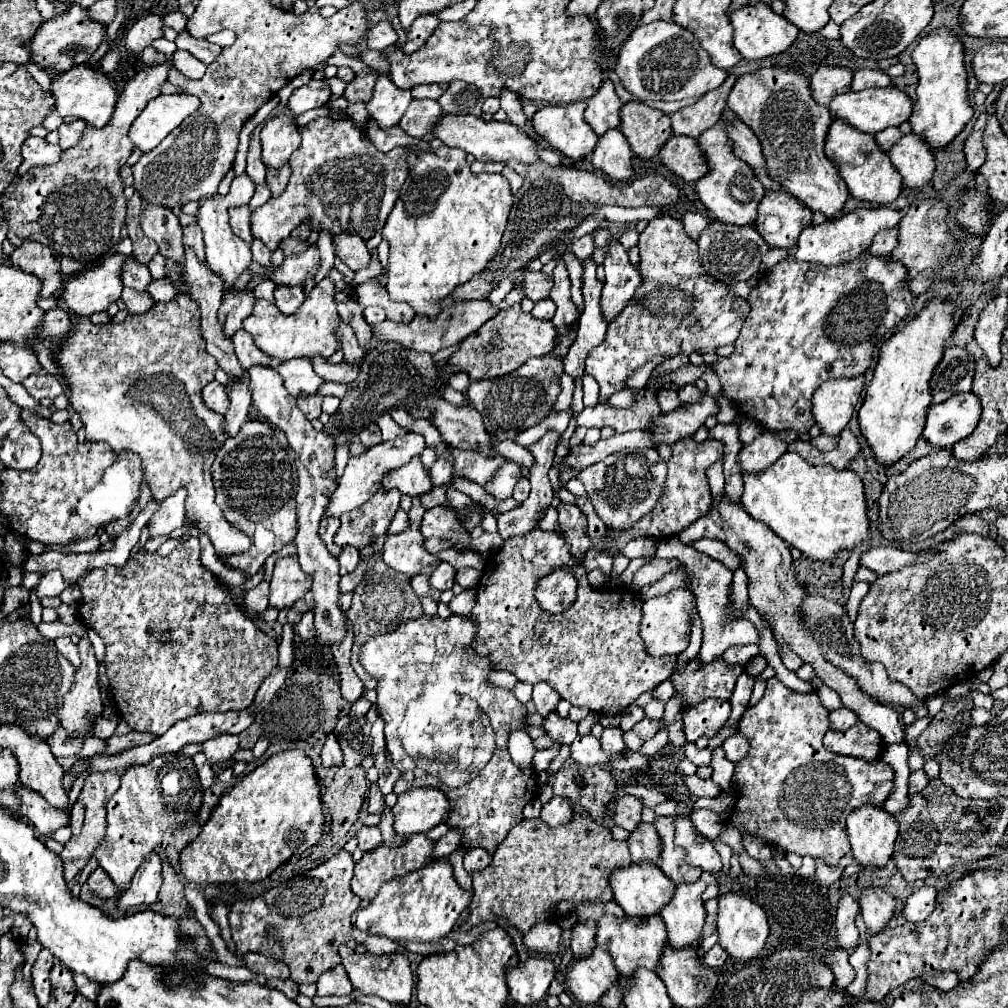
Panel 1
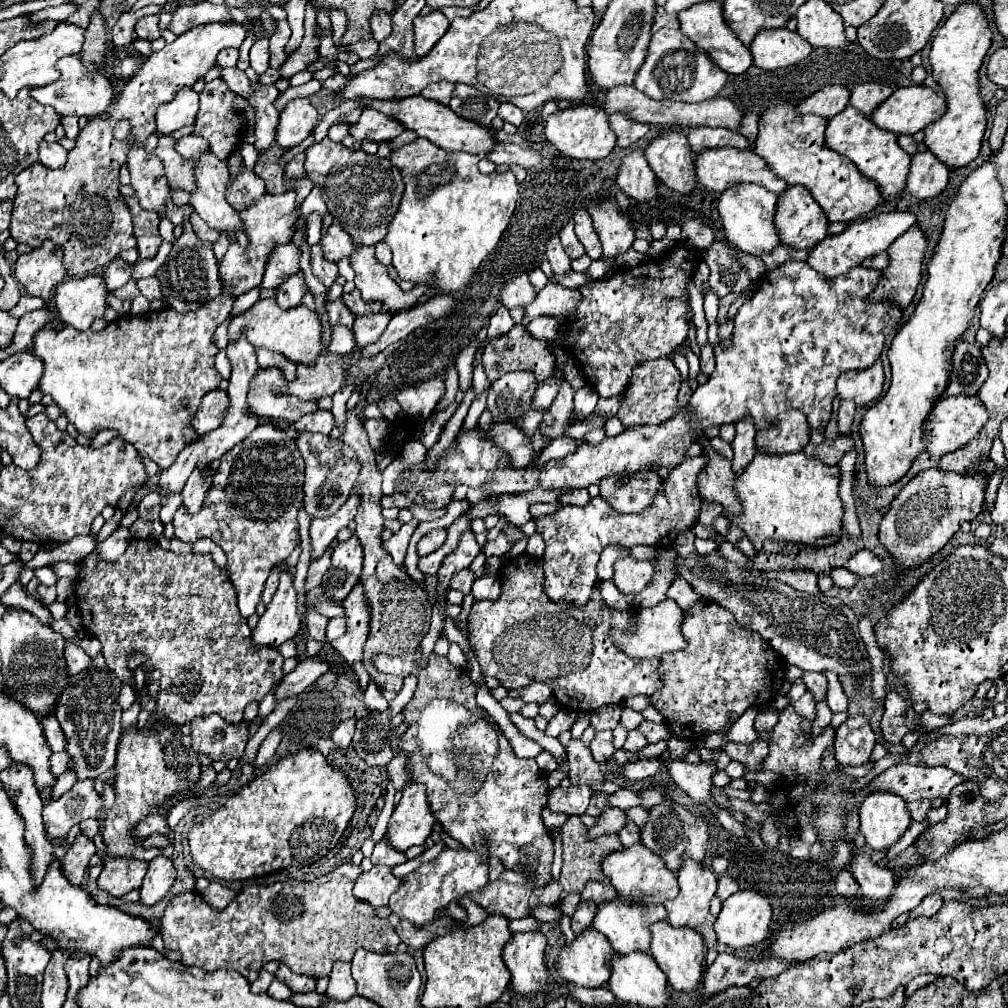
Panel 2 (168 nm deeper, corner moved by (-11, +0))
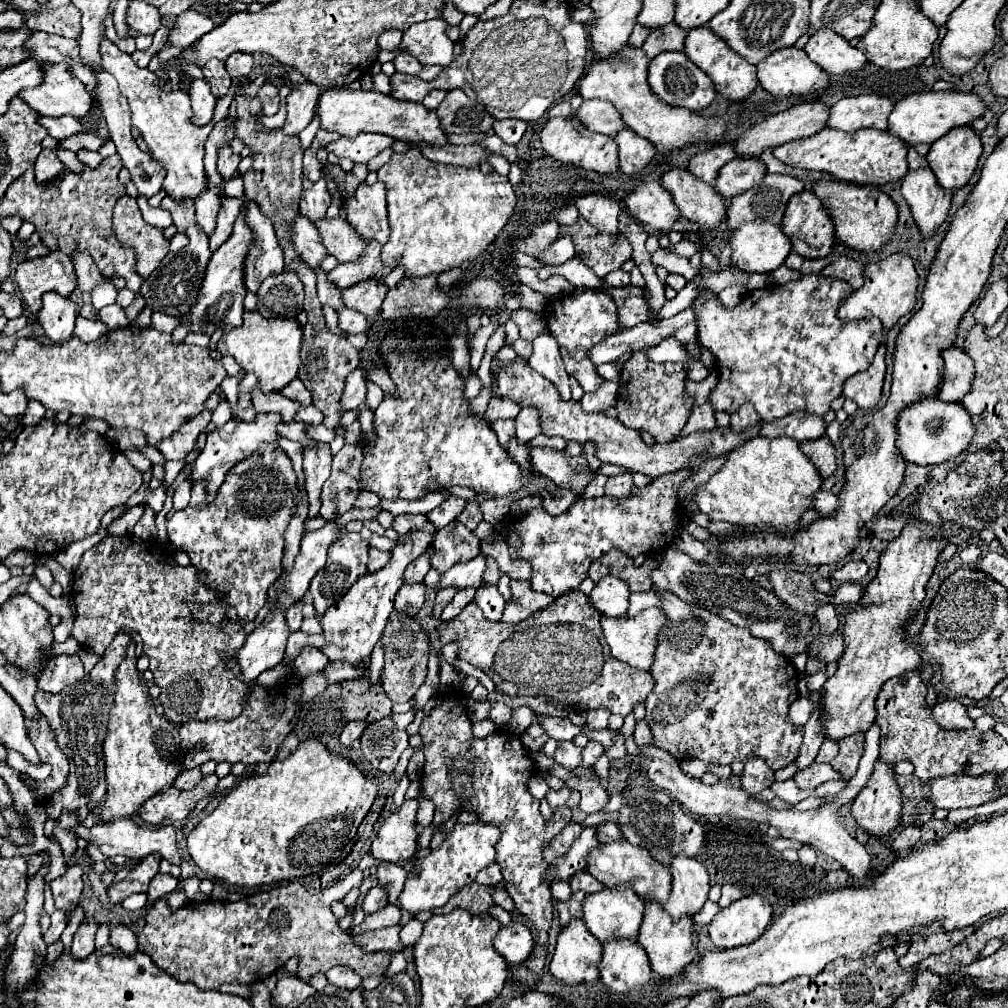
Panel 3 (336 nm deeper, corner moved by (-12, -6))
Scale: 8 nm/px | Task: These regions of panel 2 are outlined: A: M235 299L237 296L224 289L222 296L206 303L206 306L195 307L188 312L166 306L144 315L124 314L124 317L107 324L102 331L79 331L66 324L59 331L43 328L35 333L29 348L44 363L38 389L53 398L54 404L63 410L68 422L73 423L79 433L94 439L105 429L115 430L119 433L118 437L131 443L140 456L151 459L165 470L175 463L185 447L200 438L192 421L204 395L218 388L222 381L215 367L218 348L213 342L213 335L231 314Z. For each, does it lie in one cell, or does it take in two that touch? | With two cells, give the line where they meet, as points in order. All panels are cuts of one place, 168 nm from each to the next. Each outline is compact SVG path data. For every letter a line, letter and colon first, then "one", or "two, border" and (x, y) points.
A: one

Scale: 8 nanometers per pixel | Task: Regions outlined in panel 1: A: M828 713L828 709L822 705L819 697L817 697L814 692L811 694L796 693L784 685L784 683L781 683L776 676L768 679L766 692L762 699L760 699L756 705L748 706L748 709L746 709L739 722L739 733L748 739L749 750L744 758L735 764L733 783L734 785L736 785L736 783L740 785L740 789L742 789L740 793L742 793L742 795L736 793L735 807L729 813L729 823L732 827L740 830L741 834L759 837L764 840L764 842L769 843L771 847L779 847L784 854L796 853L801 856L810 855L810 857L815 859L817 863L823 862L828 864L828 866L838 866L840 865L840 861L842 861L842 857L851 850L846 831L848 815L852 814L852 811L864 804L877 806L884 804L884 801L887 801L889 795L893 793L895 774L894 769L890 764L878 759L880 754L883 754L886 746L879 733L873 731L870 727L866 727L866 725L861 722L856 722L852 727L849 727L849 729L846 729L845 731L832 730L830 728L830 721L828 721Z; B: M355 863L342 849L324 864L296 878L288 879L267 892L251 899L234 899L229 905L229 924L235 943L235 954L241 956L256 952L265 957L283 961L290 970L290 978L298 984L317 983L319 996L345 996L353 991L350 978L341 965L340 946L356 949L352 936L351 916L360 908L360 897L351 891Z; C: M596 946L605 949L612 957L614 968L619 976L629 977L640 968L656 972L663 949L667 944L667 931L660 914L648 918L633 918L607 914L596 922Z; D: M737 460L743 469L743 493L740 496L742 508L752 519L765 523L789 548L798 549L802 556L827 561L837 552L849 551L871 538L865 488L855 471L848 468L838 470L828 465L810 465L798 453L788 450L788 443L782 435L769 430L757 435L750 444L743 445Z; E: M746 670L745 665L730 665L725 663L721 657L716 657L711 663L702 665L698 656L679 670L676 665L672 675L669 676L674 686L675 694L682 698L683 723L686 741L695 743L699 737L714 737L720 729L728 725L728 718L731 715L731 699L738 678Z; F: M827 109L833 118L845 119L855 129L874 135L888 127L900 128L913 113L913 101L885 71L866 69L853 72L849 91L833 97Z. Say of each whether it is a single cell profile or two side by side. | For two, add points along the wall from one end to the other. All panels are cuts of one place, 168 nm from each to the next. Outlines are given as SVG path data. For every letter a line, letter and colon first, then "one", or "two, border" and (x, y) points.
A: two, border (830, 728), (822, 740), (822, 744), (829, 750), (868, 761), (878, 759)
B: two, border (340, 964), (338, 963), (326, 970), (317, 979), (317, 982)
C: one
D: two, border (787, 449), (762, 470), (743, 472)
E: two, border (728, 700), (714, 697), (706, 698), (683, 710)
F: two, border (895, 84), (872, 87), (849, 91)

